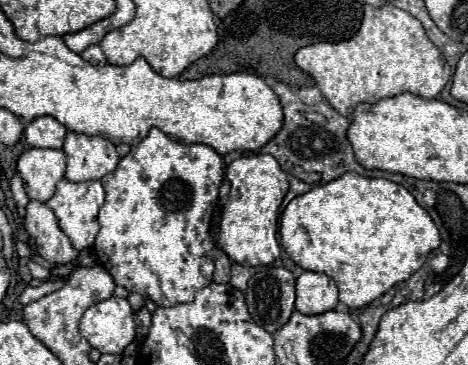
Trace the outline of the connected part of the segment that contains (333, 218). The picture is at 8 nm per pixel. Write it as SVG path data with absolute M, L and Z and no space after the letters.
M344 173L340 179L334 179L332 183L326 183L326 185L318 185L314 189L310 189L308 193L304 195L298 195L294 197L288 207L282 211L282 217L280 217L280 239L282 239L282 245L288 253L288 257L300 265L302 269L308 269L308 271L318 271L318 273L326 273L328 277L332 277L338 285L338 291L340 291L340 301L348 307L348 309L360 309L360 307L366 307L370 305L372 301L376 301L378 297L382 297L390 287L394 287L396 283L400 281L406 281L412 273L416 273L424 261L428 259L430 251L438 249L440 247L440 233L438 233L438 227L434 225L432 217L428 215L428 211L424 211L424 207L420 207L416 203L416 199L398 183L392 183L388 179L370 179L370 177L362 177L358 173Z

